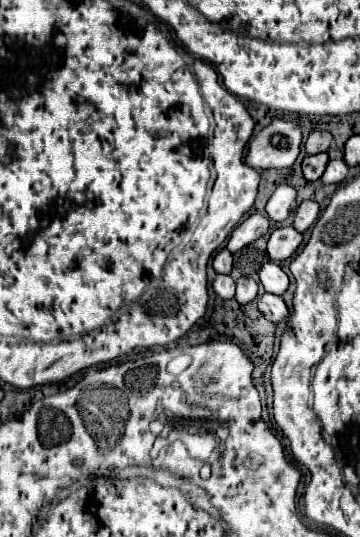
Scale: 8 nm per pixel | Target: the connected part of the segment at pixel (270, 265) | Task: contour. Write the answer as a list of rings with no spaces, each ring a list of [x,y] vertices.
[[[266,262],[262,268],[260,268],[260,282],[264,286],[266,292],[270,294],[278,294],[282,296],[288,288],[288,276],[284,274],[284,270],[276,264],[276,262]]]

